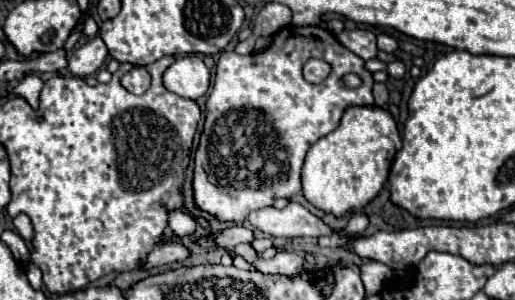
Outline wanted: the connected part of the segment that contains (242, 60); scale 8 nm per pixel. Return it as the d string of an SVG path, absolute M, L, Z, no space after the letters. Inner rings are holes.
M287 25L287 27L283 27L283 29L273 37L269 49L265 49L265 51L261 51L261 53L255 53L255 55L245 55L245 57L243 57L243 55L237 55L235 51L223 51L221 57L219 57L219 61L217 61L215 85L213 85L213 91L211 91L211 95L209 95L209 99L207 99L207 105L205 105L205 109L207 109L207 113L205 113L205 129L203 129L203 133L201 133L201 141L199 141L199 147L197 147L197 151L195 151L193 201L195 201L197 209L201 209L203 213L209 213L211 217L215 217L215 219L221 221L221 223L239 223L239 221L245 221L245 219L247 219L249 211L259 209L259 207L269 207L269 205L273 205L273 201L275 201L277 197L287 197L287 199L291 199L293 195L301 193L301 167L303 167L305 153L309 151L309 147L311 147L313 143L317 143L321 137L325 137L327 133L331 133L331 131L339 125L339 119L341 119L341 115L343 115L343 111L345 111L347 107L351 107L351 105L373 105L371 87L373 87L373 77L371 77L371 73L363 67L363 59L357 57L357 55L353 55L349 49L345 49L345 47L337 41L337 37L333 37L331 31L321 29L321 27L293 27L293 25ZM311 57L323 59L323 61L327 61L327 63L331 65L329 77L327 77L323 83L319 83L319 85L307 83L307 81L303 79L303 73L301 73L303 63L305 63L307 59L311 59ZM347 73L359 75L361 81L363 81L361 87L357 87L357 89L347 89L347 87L343 87L341 77L347 75Z

